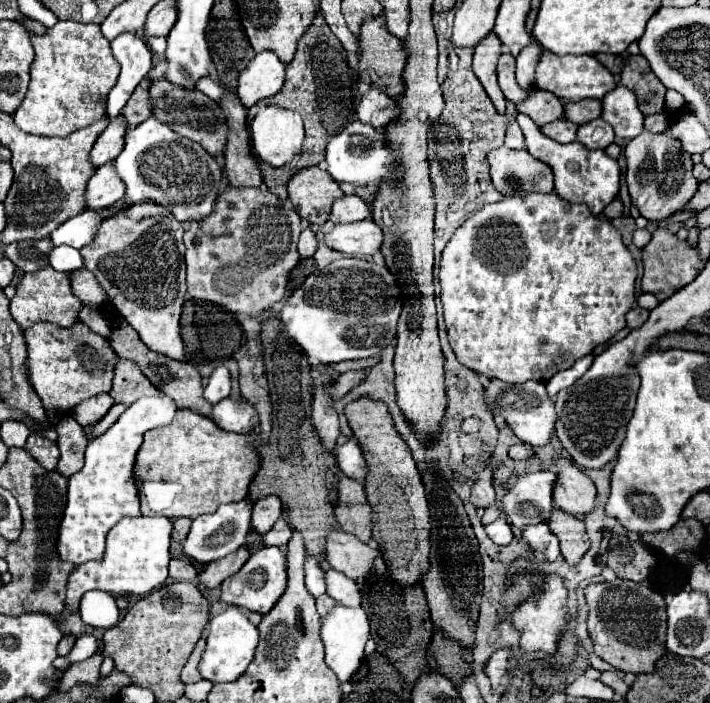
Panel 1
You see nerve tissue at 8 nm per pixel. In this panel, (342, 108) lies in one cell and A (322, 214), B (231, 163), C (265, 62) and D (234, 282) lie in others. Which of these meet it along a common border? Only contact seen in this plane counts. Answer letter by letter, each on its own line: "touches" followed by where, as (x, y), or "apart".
A: touches (294, 174)
B: touches (261, 172)
C: touches (281, 89)
D: touches (276, 196)

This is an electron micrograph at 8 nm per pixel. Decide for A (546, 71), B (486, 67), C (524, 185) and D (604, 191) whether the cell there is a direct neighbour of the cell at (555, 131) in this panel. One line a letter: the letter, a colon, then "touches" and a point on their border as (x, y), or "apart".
A: apart
B: apart
C: apart
D: touches (554, 139)

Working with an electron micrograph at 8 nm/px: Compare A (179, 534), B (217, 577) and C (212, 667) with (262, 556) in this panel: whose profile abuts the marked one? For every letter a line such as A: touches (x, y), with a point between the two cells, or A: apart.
A: apart
B: touches (238, 570)
C: touches (239, 606)

